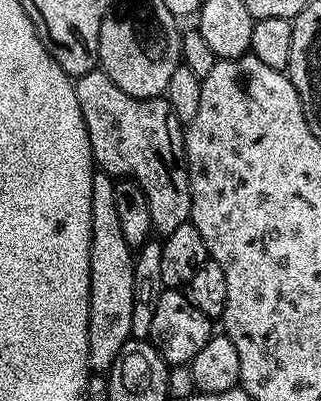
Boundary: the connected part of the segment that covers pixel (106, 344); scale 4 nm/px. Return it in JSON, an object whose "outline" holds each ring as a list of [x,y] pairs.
{"outline":[[[103,172],[93,173],[92,199],[90,200],[92,239],[90,240],[90,320],[88,321],[88,365],[93,371],[107,372],[122,352],[122,344],[132,338],[132,317],[134,316],[134,248],[126,244],[122,227],[114,205],[114,179]]]}

